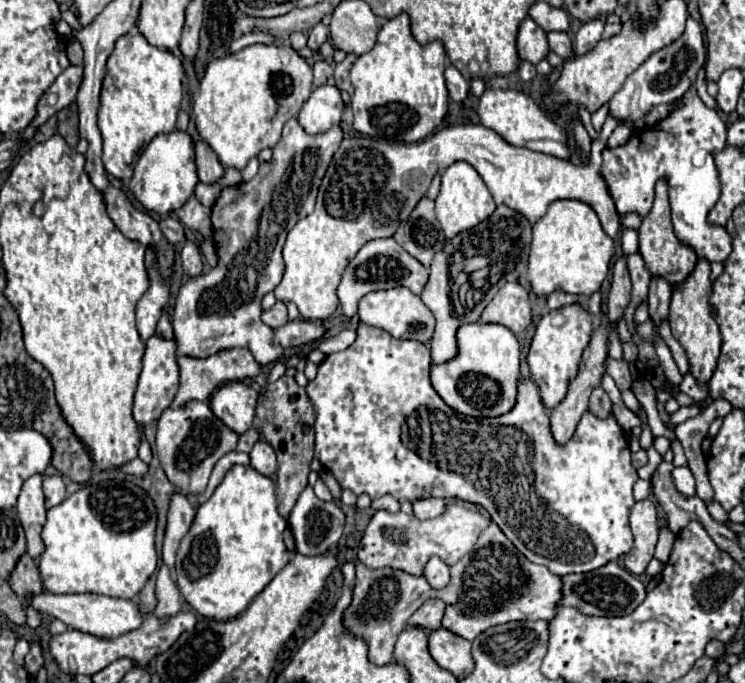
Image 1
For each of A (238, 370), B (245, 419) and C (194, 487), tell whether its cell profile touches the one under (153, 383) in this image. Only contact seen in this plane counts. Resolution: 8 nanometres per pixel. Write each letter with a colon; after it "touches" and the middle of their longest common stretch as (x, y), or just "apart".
A: touches (179, 381)
B: apart
C: touches (162, 412)

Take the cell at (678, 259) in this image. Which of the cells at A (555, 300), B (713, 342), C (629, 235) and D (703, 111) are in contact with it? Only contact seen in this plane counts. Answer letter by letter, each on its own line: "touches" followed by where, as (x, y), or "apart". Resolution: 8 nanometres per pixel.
A: apart
B: touches (687, 276)
C: touches (637, 240)
D: touches (670, 216)

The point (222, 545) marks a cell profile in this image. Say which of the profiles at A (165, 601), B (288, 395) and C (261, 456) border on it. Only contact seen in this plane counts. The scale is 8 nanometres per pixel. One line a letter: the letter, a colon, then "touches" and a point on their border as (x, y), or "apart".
A: touches (179, 592)
B: touches (277, 501)
C: touches (260, 472)

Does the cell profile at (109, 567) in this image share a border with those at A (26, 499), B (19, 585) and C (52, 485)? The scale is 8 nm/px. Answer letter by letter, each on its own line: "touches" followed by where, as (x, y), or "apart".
A: touches (41, 532)
B: touches (39, 575)
C: touches (59, 502)

